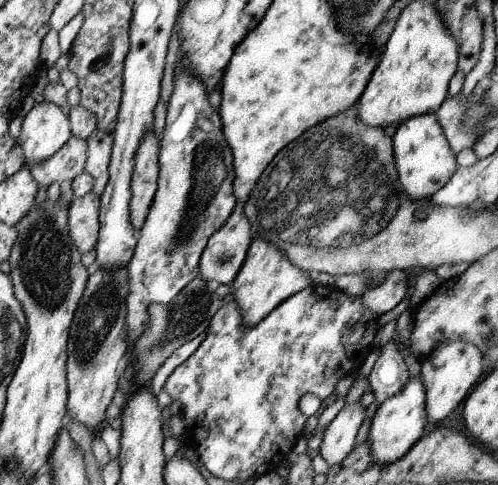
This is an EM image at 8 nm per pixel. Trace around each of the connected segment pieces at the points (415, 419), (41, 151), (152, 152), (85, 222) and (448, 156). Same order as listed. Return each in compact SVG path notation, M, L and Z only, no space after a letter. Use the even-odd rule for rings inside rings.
M418 376L409 378L406 386L396 396L384 400L374 410L376 413L371 422L367 441L371 448L372 460L378 462L380 466L386 466L404 458L408 450L429 428L426 420L426 388Z
M46 100L34 105L26 114L19 135L28 166L55 156L70 139L70 127L70 117L59 105Z
M148 130L144 134L144 142L136 152L135 171L131 180L131 221L137 231L144 226L150 214L152 198L155 198L156 178L159 178L158 150L160 150L158 138L154 132Z
M94 190L69 204L68 232L80 252L92 251L99 242L100 214L102 200Z
M434 114L408 118L392 130L394 160L401 187L412 200L429 199L454 176L457 162L450 143Z

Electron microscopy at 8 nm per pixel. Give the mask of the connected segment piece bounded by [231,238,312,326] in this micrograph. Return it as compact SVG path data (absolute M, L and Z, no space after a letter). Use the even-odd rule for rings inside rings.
M255 238L251 242L251 248L248 248L247 260L243 268L240 268L239 274L231 284L234 302L238 304L240 316L242 316L242 326L260 324L264 317L270 315L284 300L311 284L309 272L296 268L282 250L272 246L264 238Z

